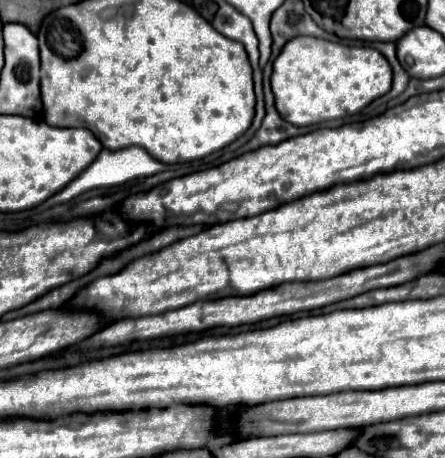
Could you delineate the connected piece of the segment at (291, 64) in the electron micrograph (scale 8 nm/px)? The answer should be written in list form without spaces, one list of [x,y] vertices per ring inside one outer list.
[[[318,37],[290,39],[274,61],[276,109],[292,125],[316,125],[360,113],[392,87],[390,63],[372,47],[350,47]]]

